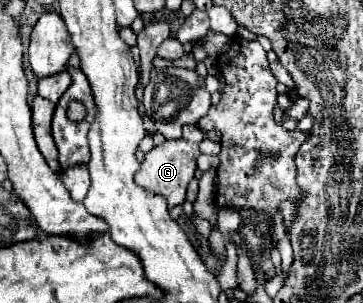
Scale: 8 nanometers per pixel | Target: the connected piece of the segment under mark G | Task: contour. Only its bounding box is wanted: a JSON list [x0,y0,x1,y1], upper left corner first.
[134,124,204,208]

